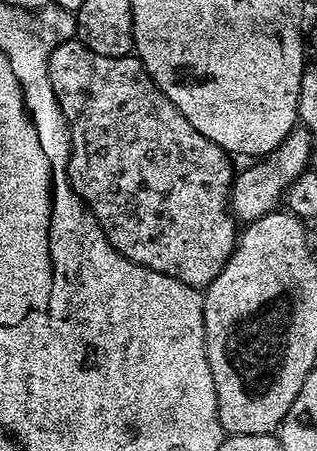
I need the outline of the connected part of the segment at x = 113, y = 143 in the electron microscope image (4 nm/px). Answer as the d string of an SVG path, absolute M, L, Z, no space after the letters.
M73 37L58 44L50 53L48 80L50 89L54 89L54 97L58 101L62 117L68 122L68 140L72 146L66 160L68 180L74 193L98 221L102 233L110 241L112 248L118 253L122 253L122 257L143 267L154 269L163 275L174 277L185 283L187 287L207 288L208 284L214 281L214 277L218 277L218 273L222 273L226 261L236 248L238 238L238 223L233 219L230 210L234 170L232 171L231 161L233 162L233 160L230 158L229 152L214 145L214 141L210 141L210 137L202 137L202 133L198 133L198 129L194 129L194 125L190 125L190 121L186 121L186 117L182 117L182 113L174 105L174 101L170 101L170 97L166 97L166 93L162 93L158 89L158 85L154 85L154 81L142 65L142 61L137 59L135 54L122 57L102 57L102 53L94 53L90 49L86 49L79 39Z

